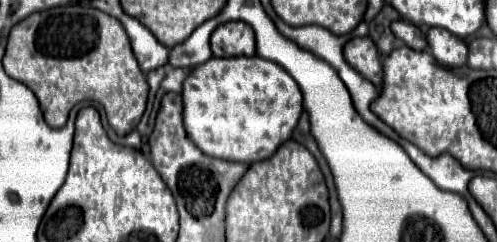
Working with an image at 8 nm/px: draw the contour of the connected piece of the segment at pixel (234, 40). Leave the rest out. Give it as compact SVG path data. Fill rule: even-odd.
M243 21L221 23L211 33L211 51L215 57L251 57L255 55L255 33Z

